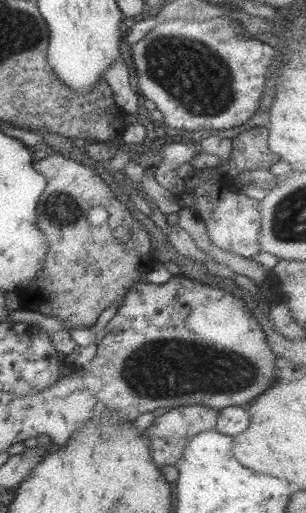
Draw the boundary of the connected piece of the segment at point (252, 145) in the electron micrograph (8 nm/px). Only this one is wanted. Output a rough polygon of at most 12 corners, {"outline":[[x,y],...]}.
{"outline":[[266,128],[232,137],[232,173],[280,161],[268,148]]}

